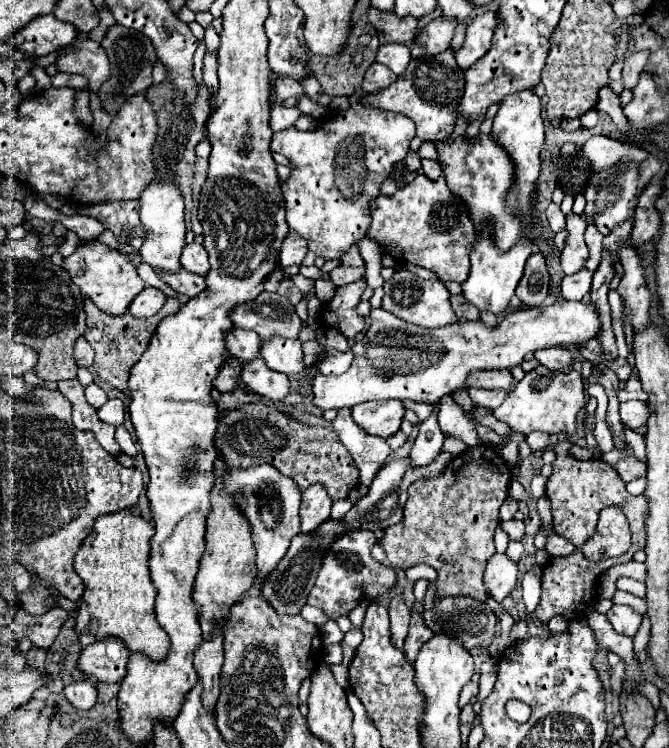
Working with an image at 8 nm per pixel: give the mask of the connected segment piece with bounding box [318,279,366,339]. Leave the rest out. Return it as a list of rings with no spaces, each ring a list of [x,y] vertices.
[[[366,279],[338,287],[330,303],[322,307],[318,323],[320,325],[322,321],[324,325],[328,323],[328,327],[340,331],[346,339],[356,337],[364,329],[364,317],[356,313],[356,305],[360,303],[364,289],[366,289]]]

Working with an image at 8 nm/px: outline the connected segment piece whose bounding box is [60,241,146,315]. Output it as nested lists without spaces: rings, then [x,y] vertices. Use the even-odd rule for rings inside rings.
[[[90,241],[78,247],[70,257],[66,257],[60,265],[72,277],[72,283],[80,289],[84,297],[88,297],[100,311],[108,315],[124,315],[132,303],[132,299],[146,287],[138,277],[136,267],[126,261],[126,257],[100,241]]]

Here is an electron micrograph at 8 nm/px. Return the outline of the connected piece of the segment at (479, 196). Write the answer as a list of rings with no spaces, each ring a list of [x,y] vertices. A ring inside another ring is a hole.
[[[480,135],[470,143],[462,137],[452,145],[436,143],[436,149],[442,163],[446,165],[444,177],[448,181],[448,187],[468,205],[472,221],[484,221],[484,225],[490,225],[488,221],[492,221],[494,241],[500,249],[510,249],[512,245],[516,245],[522,233],[522,225],[520,217],[504,209],[504,193],[512,185],[512,163],[508,163],[508,157],[504,155],[504,151],[500,151],[500,145],[496,145],[496,141],[490,141],[490,135]]]

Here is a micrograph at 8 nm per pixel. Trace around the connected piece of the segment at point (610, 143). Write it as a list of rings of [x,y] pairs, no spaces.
[[[602,135],[590,137],[582,149],[592,165],[592,181],[588,181],[588,189],[584,193],[586,197],[584,215],[590,223],[598,227],[602,235],[608,235],[618,223],[628,219],[632,211],[636,209],[636,191],[638,191],[638,165],[636,163],[646,159],[650,153],[644,151],[642,147],[636,147],[630,141],[610,139]]]

